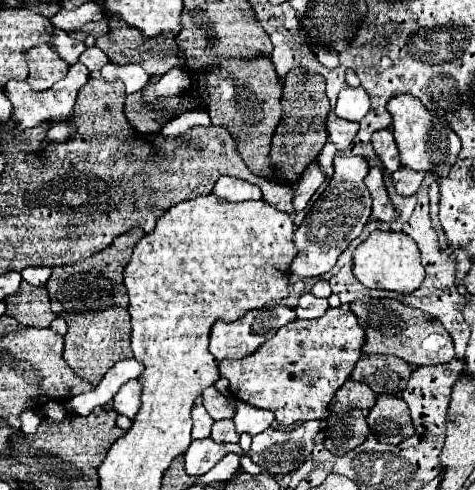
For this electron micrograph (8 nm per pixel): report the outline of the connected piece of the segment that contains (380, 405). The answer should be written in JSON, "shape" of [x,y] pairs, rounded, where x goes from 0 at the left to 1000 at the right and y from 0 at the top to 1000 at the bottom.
{"shape":[[[815,802],[794,806],[789,827],[777,835],[773,863],[777,863],[781,884],[802,904],[840,908],[848,896],[874,884],[857,822],[844,810],[815,806]]]}

